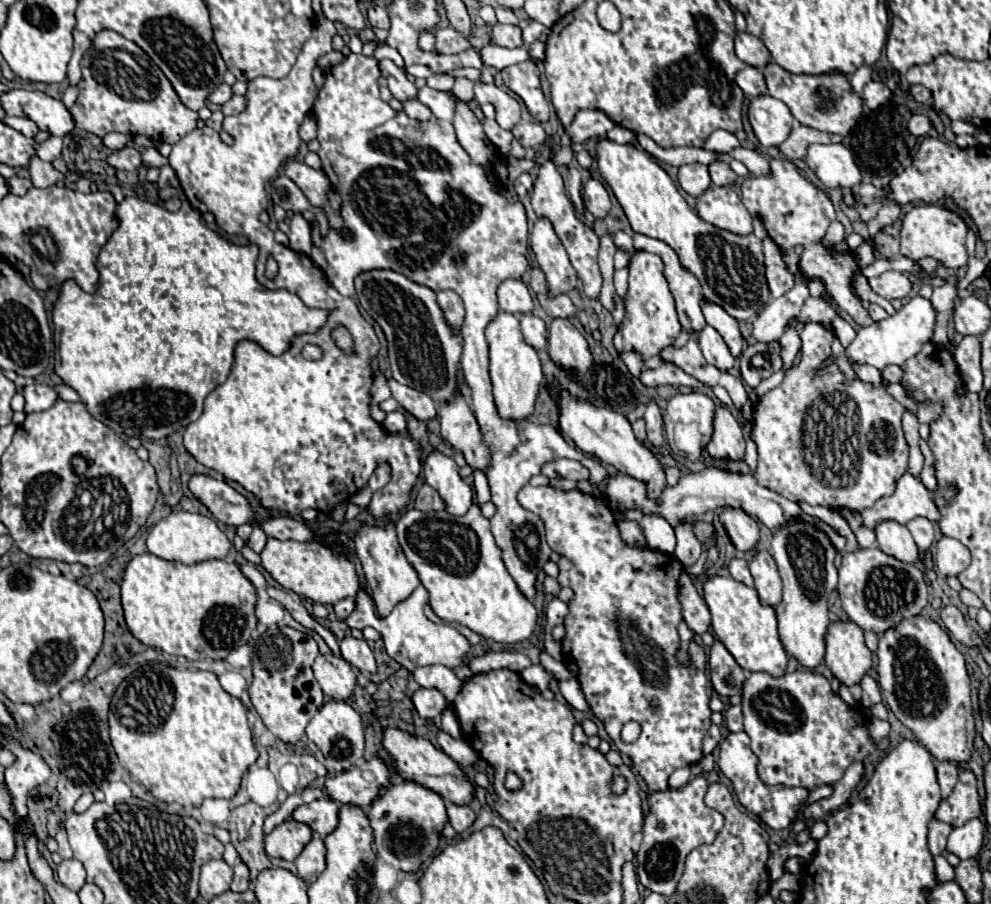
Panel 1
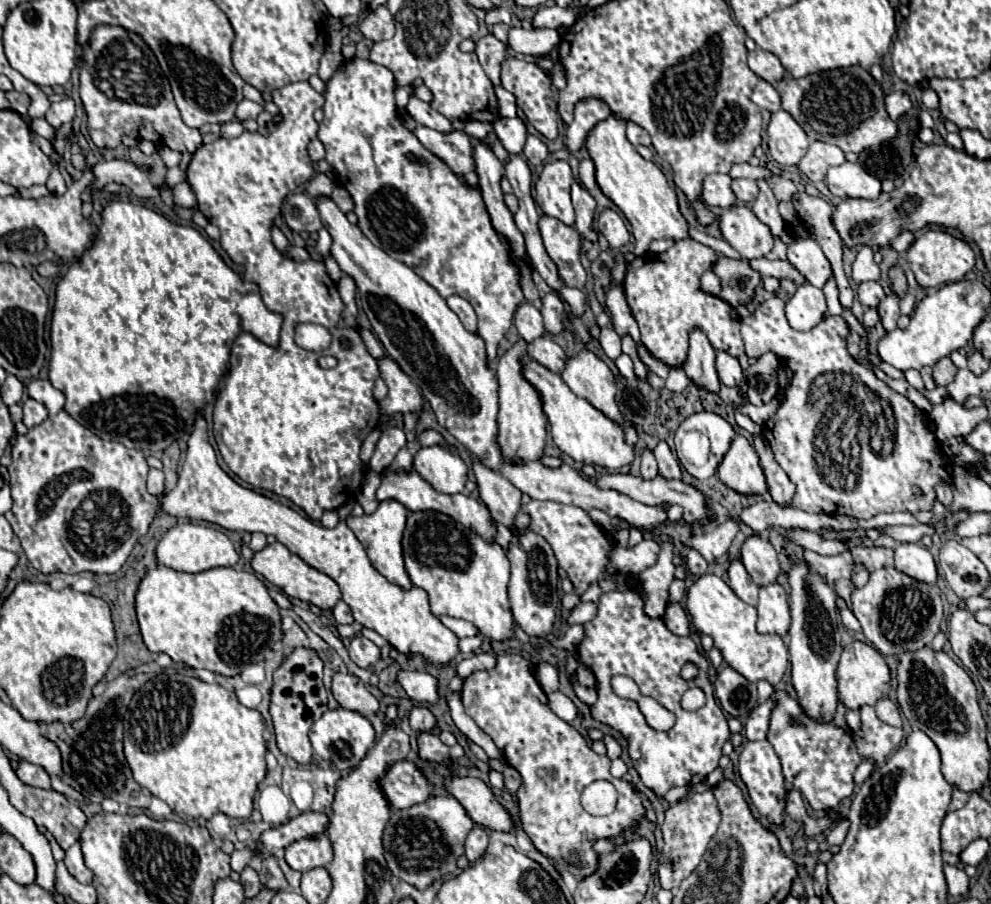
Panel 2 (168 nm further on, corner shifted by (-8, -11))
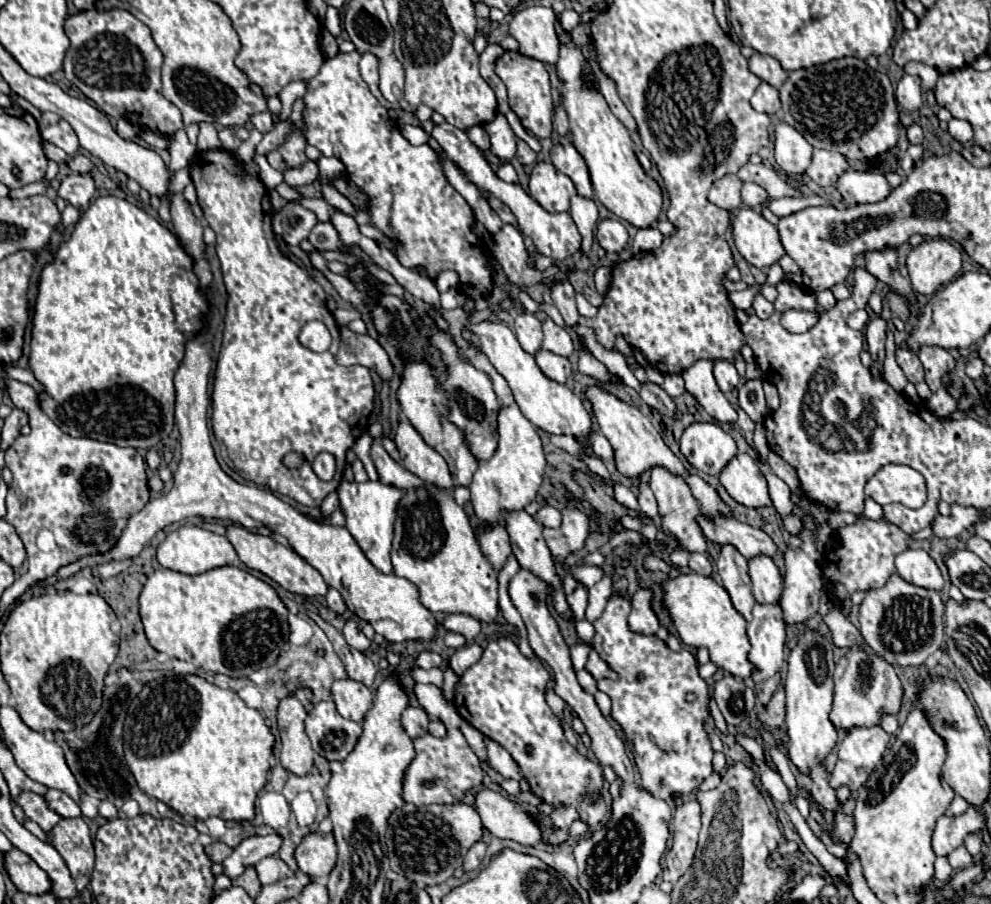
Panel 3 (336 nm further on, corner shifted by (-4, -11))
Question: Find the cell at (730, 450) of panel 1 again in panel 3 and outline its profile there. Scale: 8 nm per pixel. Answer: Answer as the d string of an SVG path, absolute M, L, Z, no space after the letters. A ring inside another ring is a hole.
M737 453L723 467L719 481L727 489L727 493L745 507L771 505L767 493L767 481L759 471L757 461L753 461L747 453Z

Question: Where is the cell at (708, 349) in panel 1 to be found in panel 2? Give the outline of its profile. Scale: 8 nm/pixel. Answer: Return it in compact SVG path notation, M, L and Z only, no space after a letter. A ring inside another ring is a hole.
M717 351L717 373L719 373L721 383L727 387L737 387L741 379L745 379L739 361L727 355L725 351Z

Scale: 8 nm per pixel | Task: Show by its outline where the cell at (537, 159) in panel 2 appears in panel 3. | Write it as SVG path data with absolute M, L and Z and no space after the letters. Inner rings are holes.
M517 141L517 159L523 163L523 165L531 165L531 163L535 163L535 159L537 159L537 155L535 155L535 151L525 143L525 141Z

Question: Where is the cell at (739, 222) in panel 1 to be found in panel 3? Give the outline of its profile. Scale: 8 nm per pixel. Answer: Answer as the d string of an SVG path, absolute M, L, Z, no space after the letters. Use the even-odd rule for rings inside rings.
M739 209L733 219L733 239L737 251L755 267L769 267L785 253L777 227L755 209Z

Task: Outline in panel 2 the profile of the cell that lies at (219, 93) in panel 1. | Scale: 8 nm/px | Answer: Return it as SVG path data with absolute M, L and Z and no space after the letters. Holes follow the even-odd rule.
M243 99L243 101L239 103L239 107L237 107L237 119L239 119L239 121L257 119L259 113L263 113L263 107L257 105L257 103L253 103L253 101L249 101L249 99Z

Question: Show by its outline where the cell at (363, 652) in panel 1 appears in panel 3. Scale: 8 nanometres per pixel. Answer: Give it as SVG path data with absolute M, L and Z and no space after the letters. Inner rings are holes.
M347 621L347 623L345 623L345 627L343 627L343 637L345 637L345 641L347 641L353 649L357 649L357 651L361 651L361 653L365 653L365 651L371 647L371 641L359 631L357 623L353 623L353 621Z

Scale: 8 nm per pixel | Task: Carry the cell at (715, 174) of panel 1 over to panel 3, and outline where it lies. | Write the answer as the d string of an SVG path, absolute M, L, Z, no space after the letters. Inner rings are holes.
M743 183L741 201L745 207L757 209L759 205L763 205L767 201L767 191L763 187L759 187L757 183Z

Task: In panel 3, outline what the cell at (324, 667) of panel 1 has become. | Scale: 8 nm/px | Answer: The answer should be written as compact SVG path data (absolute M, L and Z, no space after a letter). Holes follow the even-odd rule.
M341 679L335 681L331 687L333 701L337 705L337 711L351 721L361 723L365 719L365 713L373 705L373 693L359 681L353 679Z

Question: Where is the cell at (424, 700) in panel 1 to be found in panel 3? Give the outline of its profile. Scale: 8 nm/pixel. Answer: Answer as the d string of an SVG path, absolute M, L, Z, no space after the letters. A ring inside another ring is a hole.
M407 707L407 709L403 711L401 723L403 723L407 735L409 735L411 739L415 739L415 737L421 737L421 735L427 733L429 717L427 717L427 713L425 713L423 707Z

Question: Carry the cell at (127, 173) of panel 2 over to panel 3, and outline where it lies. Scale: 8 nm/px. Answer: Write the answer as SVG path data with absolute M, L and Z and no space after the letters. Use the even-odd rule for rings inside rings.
M71 173L61 181L59 187L59 197L67 199L73 207L85 211L95 195L95 181L89 173Z

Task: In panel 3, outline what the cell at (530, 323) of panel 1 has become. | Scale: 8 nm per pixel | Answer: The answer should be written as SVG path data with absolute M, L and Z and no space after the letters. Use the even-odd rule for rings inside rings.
M541 349L535 353L535 361L539 365L539 369L553 381L557 383L565 383L567 377L571 375L571 363L567 357L561 357L561 355L555 355L547 349Z

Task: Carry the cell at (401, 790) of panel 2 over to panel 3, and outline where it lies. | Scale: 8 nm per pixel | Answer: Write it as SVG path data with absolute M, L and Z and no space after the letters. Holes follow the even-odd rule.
M415 687L415 697L419 705L427 713L435 713L447 727L447 737L437 739L433 735L423 735L413 741L415 745L415 759L409 763L403 779L403 799L407 803L413 803L417 807L431 805L431 803L455 803L463 797L463 793L475 785L481 783L483 771L479 767L479 759L465 741L465 737L459 731L459 725L463 723L461 715L455 707L449 707L443 699L443 693L437 687Z

